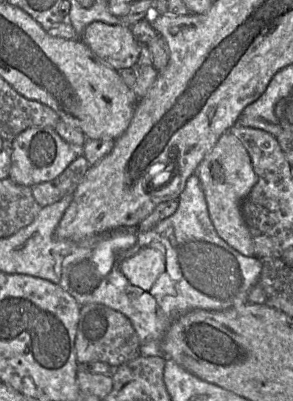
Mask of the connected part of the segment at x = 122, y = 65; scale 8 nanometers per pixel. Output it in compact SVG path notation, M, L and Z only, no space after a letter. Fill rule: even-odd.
M100 21L92 22L78 38L116 71L136 66L141 44L130 27L122 23L109 25Z

